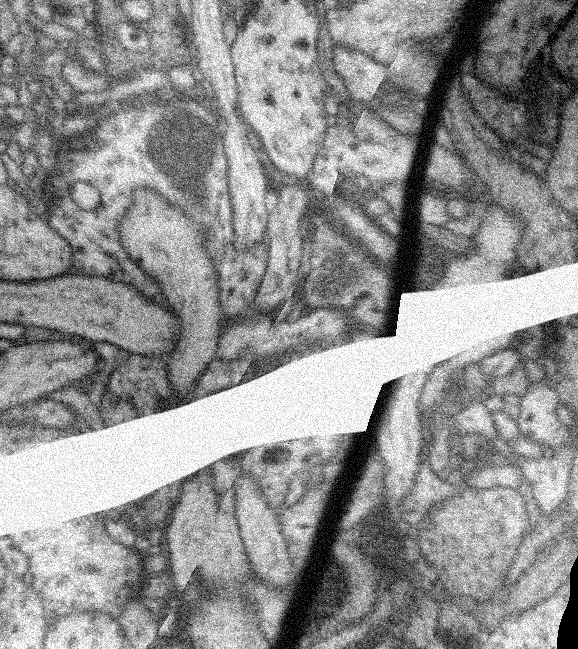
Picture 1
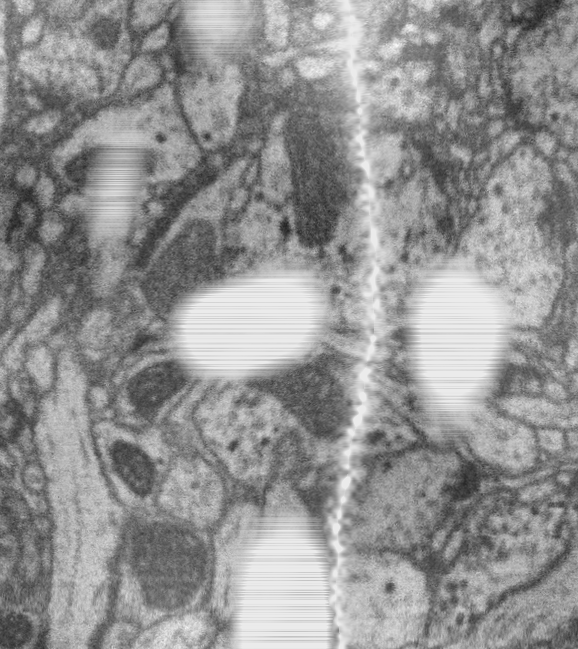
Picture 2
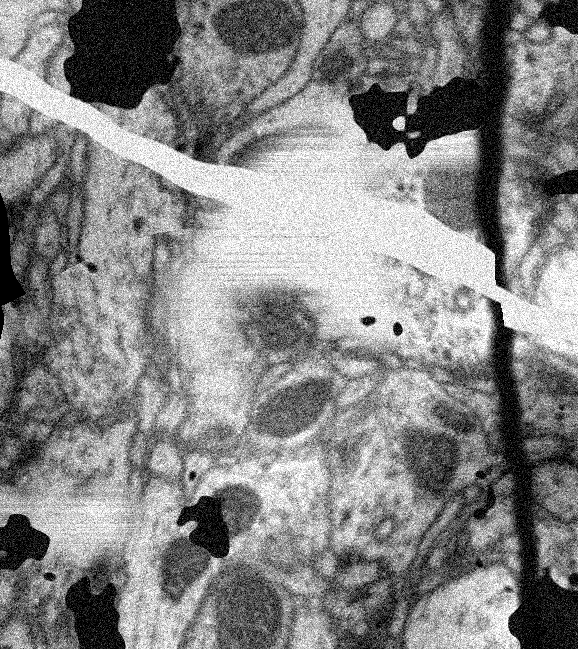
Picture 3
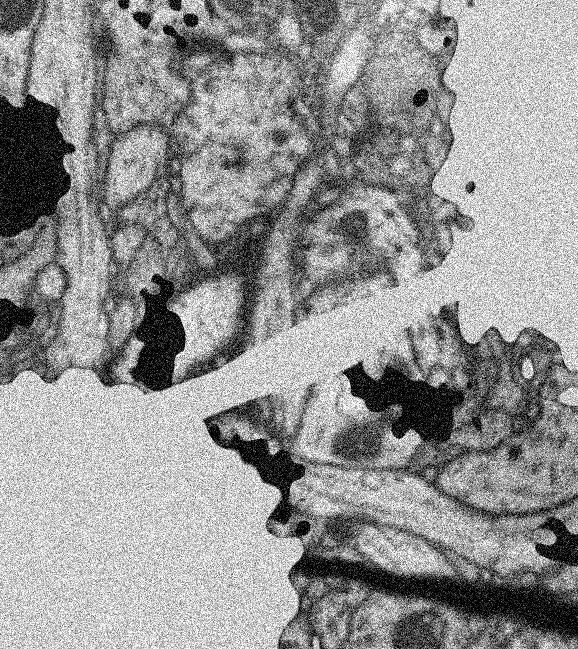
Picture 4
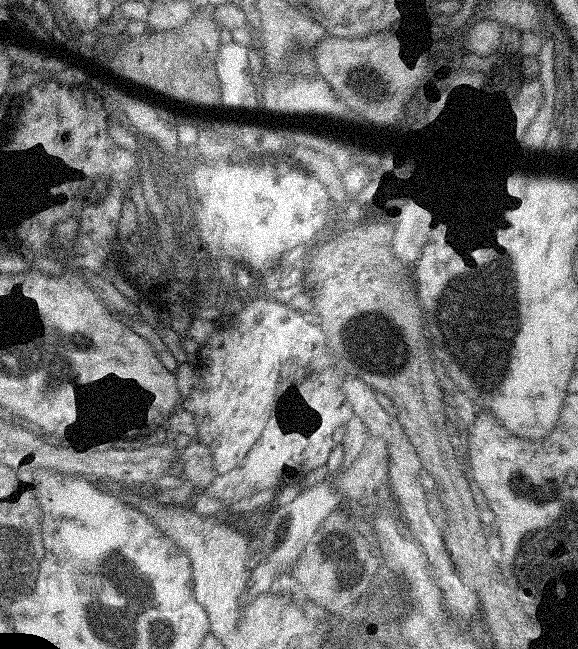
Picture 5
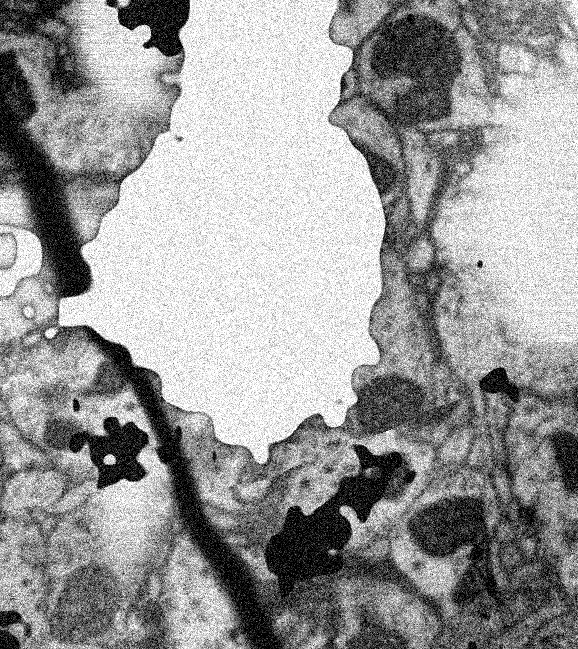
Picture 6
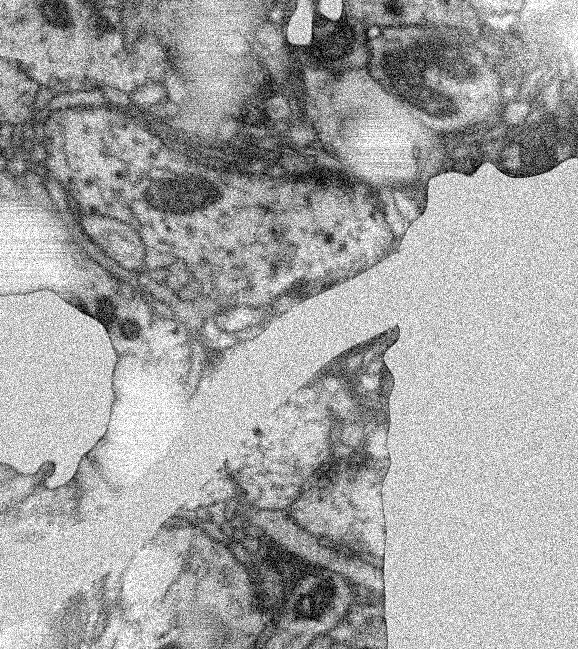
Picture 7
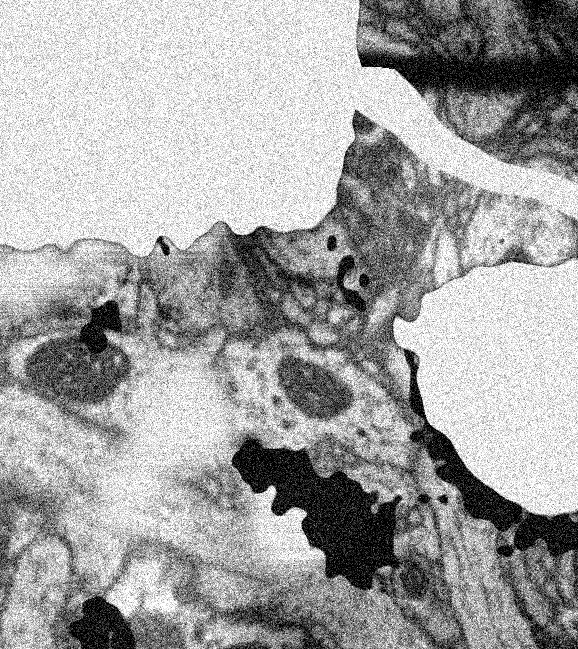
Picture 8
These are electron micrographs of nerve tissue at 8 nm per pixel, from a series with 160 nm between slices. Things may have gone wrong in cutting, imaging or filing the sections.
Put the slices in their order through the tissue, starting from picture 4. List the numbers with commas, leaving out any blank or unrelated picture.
4, 1, 2, 3, 6, 7, 5, 8

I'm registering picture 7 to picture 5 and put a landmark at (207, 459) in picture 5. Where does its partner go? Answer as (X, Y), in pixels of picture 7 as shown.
(245, 494)

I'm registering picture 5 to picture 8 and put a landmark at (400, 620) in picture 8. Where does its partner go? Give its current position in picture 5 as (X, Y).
(290, 600)

